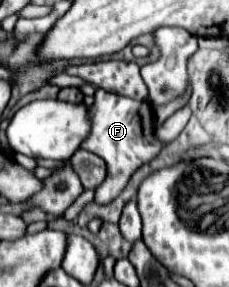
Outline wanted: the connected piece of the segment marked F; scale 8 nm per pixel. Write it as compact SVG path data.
M96 89L94 103L88 107L88 117L92 119L92 129L88 137L82 141L82 149L96 153L106 163L106 179L96 189L96 203L110 203L120 195L130 175L150 159L154 159L162 151L162 141L156 137L154 129L154 113L148 101L136 101L124 95L108 93L104 89Z

